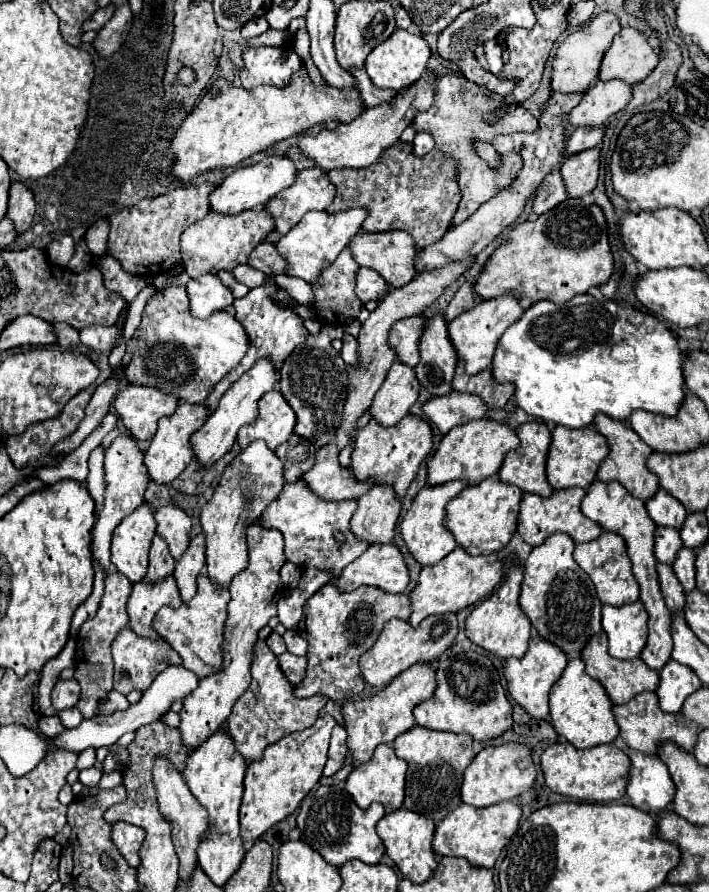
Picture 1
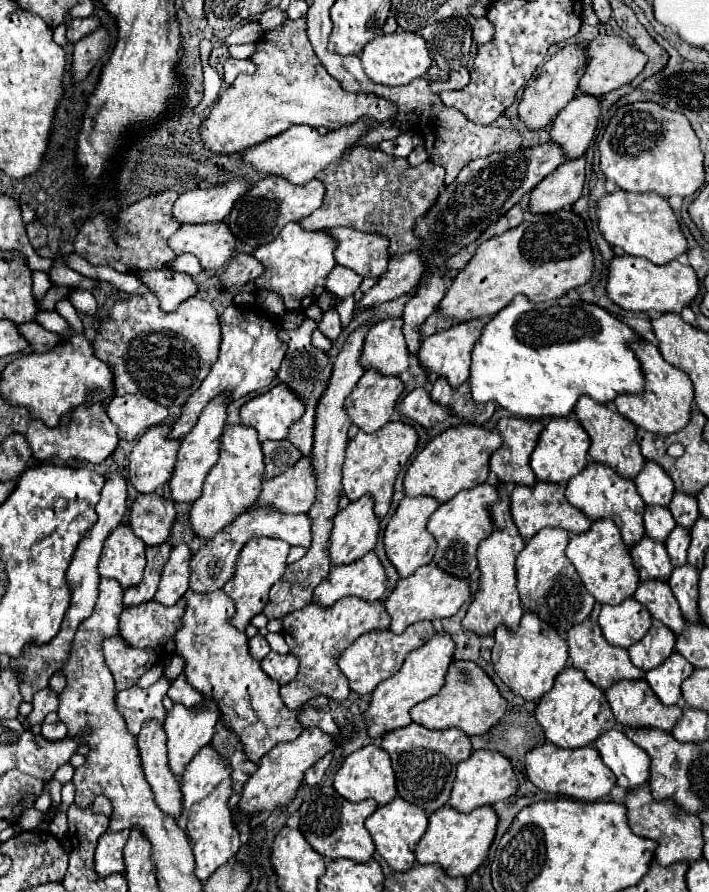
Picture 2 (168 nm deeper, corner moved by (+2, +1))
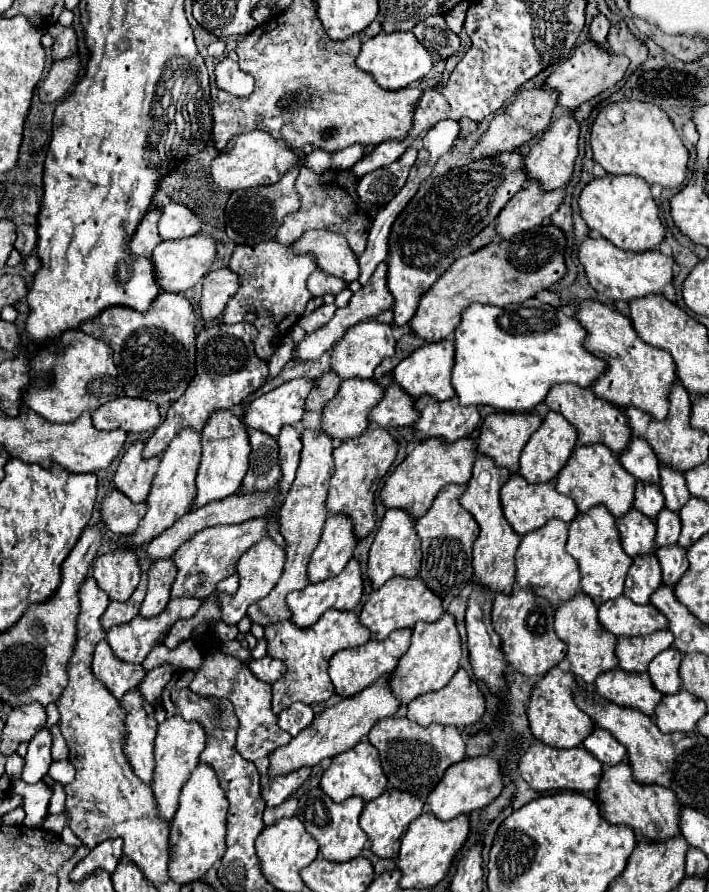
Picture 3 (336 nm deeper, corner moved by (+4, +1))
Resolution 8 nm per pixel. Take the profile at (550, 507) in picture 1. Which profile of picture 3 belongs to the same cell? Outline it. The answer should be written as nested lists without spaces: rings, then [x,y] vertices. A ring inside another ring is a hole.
[[[513,474],[503,484],[503,488],[501,488],[501,506],[503,506],[503,514],[505,514],[507,522],[521,536],[527,534],[527,532],[537,530],[539,526],[543,526],[551,518],[559,518],[563,522],[571,522],[577,516],[577,506],[573,502],[573,498],[559,494],[555,490],[555,484],[553,482],[547,482],[547,484],[529,484],[519,474]]]

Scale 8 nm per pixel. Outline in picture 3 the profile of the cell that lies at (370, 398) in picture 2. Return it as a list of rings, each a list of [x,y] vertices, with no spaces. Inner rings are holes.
[[[349,378],[321,412],[321,432],[329,438],[349,440],[361,436],[369,426],[369,410],[381,400],[383,388],[373,380]]]

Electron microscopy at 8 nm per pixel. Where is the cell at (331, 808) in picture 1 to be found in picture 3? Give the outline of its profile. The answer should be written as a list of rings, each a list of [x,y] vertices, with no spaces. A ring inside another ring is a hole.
[[[313,788],[299,798],[295,816],[305,824],[307,832],[319,842],[319,854],[327,860],[341,862],[341,860],[357,858],[367,842],[367,834],[359,828],[361,810],[363,810],[363,800],[359,796],[351,796],[337,804],[327,794],[323,794],[319,788]]]

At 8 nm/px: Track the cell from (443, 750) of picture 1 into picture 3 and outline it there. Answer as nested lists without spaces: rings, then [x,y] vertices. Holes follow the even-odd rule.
[[[391,716],[379,720],[371,728],[367,738],[379,750],[379,760],[389,784],[397,790],[415,794],[421,800],[425,800],[427,794],[437,786],[445,770],[451,764],[461,762],[465,756],[465,742],[455,726],[429,724],[427,728],[423,728],[407,718]]]

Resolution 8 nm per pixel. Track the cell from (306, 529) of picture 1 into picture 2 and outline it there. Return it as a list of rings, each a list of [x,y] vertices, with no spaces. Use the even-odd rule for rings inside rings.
[[[259,506],[249,512],[243,512],[227,530],[217,534],[213,540],[203,544],[203,548],[193,556],[191,560],[191,584],[189,588],[195,592],[213,592],[221,588],[231,574],[235,572],[235,560],[239,550],[245,546],[245,542],[251,540],[251,536],[269,536],[289,542],[291,546],[311,546],[311,518],[307,514],[279,514],[279,510],[271,510],[271,506]]]

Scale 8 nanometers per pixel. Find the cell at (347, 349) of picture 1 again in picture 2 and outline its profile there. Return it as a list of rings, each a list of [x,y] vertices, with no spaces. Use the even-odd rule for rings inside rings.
[[[331,308],[331,310],[327,310],[325,314],[323,314],[323,320],[321,320],[321,324],[319,324],[319,330],[327,336],[327,338],[331,338],[331,340],[337,340],[339,338],[339,334],[341,334],[341,322],[339,322],[339,314],[337,314],[337,310],[335,308]]]

